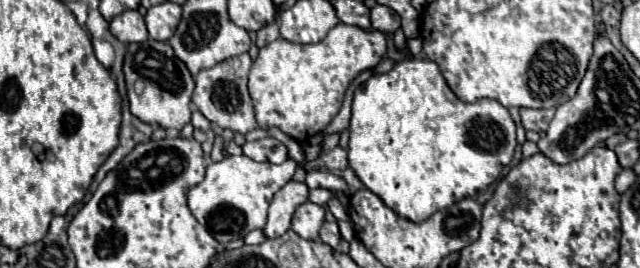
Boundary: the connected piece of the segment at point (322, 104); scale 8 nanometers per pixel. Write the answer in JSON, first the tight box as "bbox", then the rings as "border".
{"bbox":[248,22,386,142],"border":[[[338,22],[328,32],[328,36],[318,44],[302,46],[302,44],[288,42],[284,38],[278,38],[266,44],[264,48],[260,48],[260,54],[250,68],[250,80],[248,80],[248,90],[254,100],[254,112],[256,112],[258,126],[264,130],[276,126],[290,138],[298,142],[308,142],[312,136],[320,134],[338,114],[344,94],[350,82],[358,76],[358,72],[366,68],[374,68],[382,60],[384,54],[386,54],[386,36],[382,32],[364,30],[360,26],[350,26],[344,22]]]}

